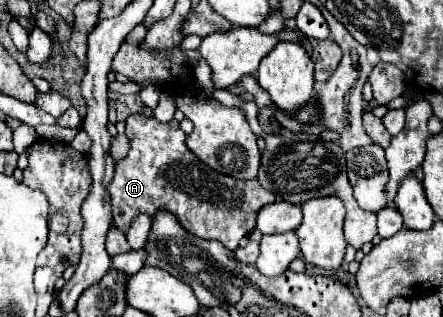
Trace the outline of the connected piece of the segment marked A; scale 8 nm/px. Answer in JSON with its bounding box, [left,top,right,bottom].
[108,115,274,251]

